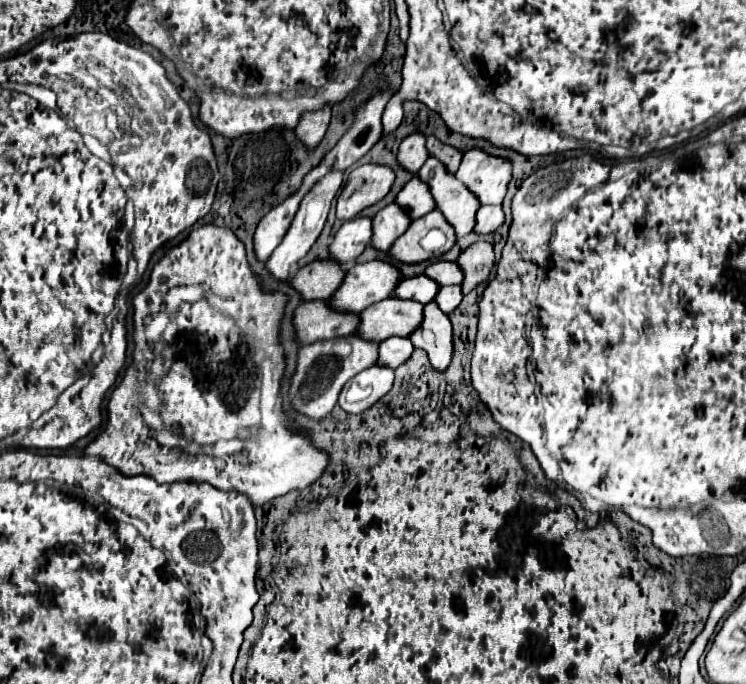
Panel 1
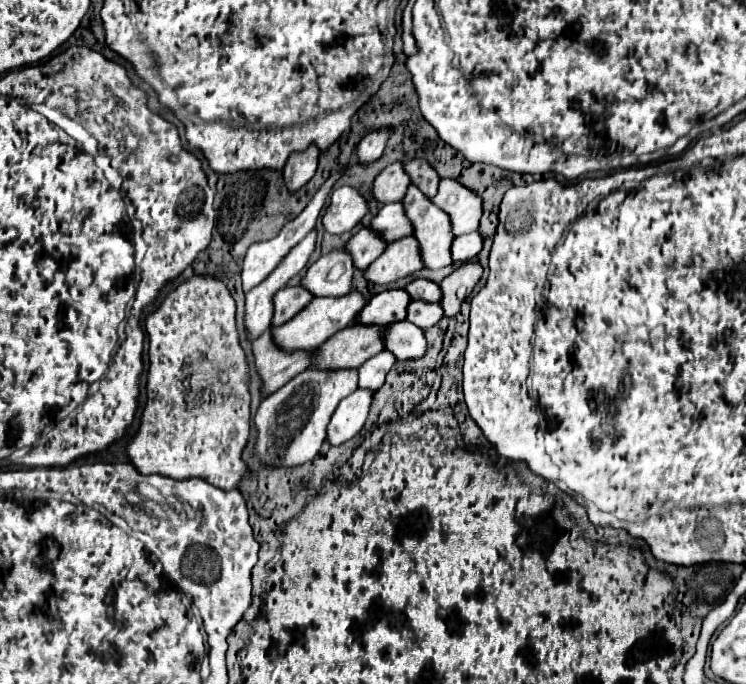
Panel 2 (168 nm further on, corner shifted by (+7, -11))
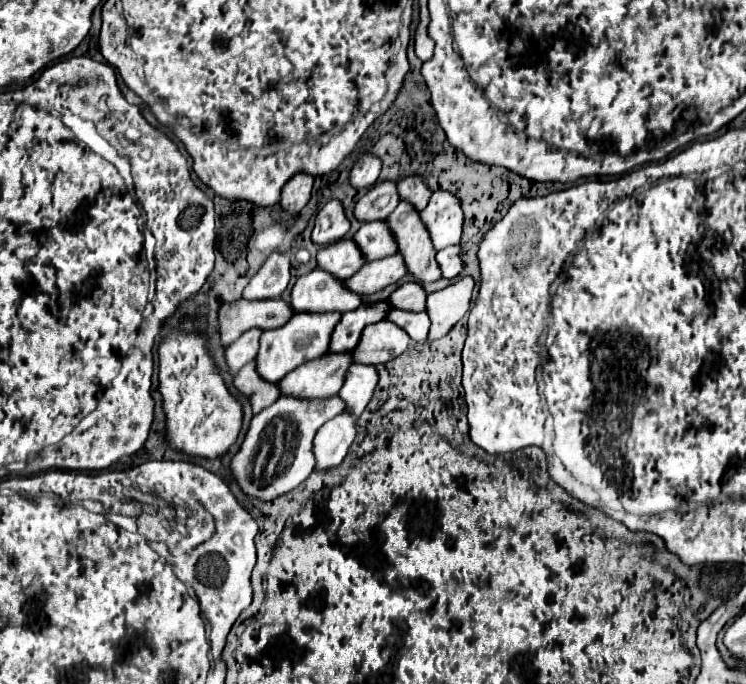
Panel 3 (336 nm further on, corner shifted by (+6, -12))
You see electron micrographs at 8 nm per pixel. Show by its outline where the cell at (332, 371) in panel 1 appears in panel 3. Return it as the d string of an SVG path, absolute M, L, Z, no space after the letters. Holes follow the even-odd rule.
M281 395L273 405L251 419L249 431L239 453L231 461L231 473L247 495L271 501L297 485L301 485L315 467L313 439L323 423L343 411L343 399L333 395L329 399L299 399Z

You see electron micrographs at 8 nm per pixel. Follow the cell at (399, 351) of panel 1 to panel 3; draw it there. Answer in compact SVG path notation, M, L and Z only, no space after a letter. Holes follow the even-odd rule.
M355 363L355 367L351 367L351 371L347 371L347 379L339 391L339 397L353 411L353 415L363 413L363 409L367 407L367 403L373 397L377 381L379 381L379 373L377 373L375 365Z

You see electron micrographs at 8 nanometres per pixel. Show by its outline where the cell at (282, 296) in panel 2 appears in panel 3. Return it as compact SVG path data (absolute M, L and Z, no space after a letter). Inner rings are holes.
M239 299L235 303L225 303L219 311L221 325L221 343L227 347L243 331L251 327L259 329L277 329L293 317L293 309L283 299Z

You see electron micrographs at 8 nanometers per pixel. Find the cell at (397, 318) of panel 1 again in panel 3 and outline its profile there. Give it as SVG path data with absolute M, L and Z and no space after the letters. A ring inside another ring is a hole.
M331 353L305 361L295 371L287 373L279 385L281 393L295 397L331 397L343 387L343 379L353 365L353 353Z

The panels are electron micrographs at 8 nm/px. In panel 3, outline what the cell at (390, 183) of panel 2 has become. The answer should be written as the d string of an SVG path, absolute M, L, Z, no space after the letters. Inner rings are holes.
M395 181L375 183L355 205L355 217L361 221L369 219L387 219L391 211L399 205L399 193Z

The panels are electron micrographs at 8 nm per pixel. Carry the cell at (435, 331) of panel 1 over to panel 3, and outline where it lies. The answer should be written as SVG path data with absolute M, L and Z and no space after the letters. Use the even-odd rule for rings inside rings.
M393 321L375 323L363 329L363 337L355 347L355 363L387 363L405 353L409 343L411 337Z

